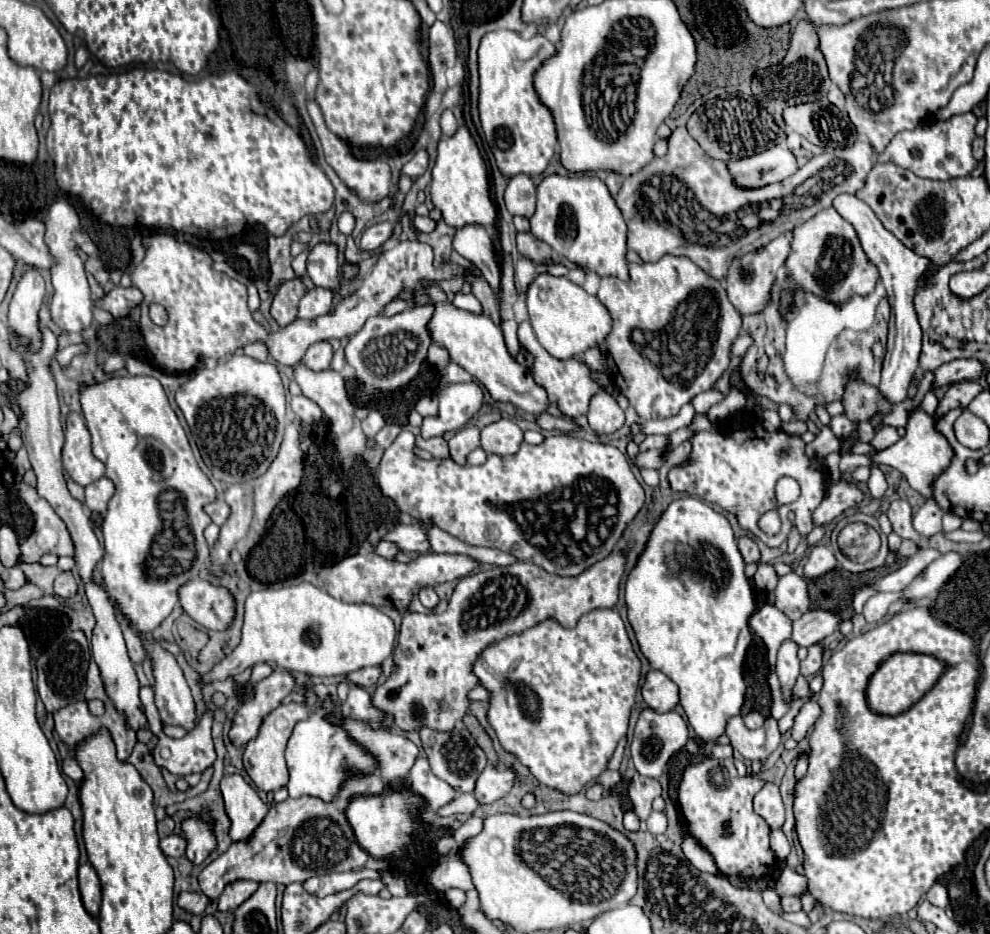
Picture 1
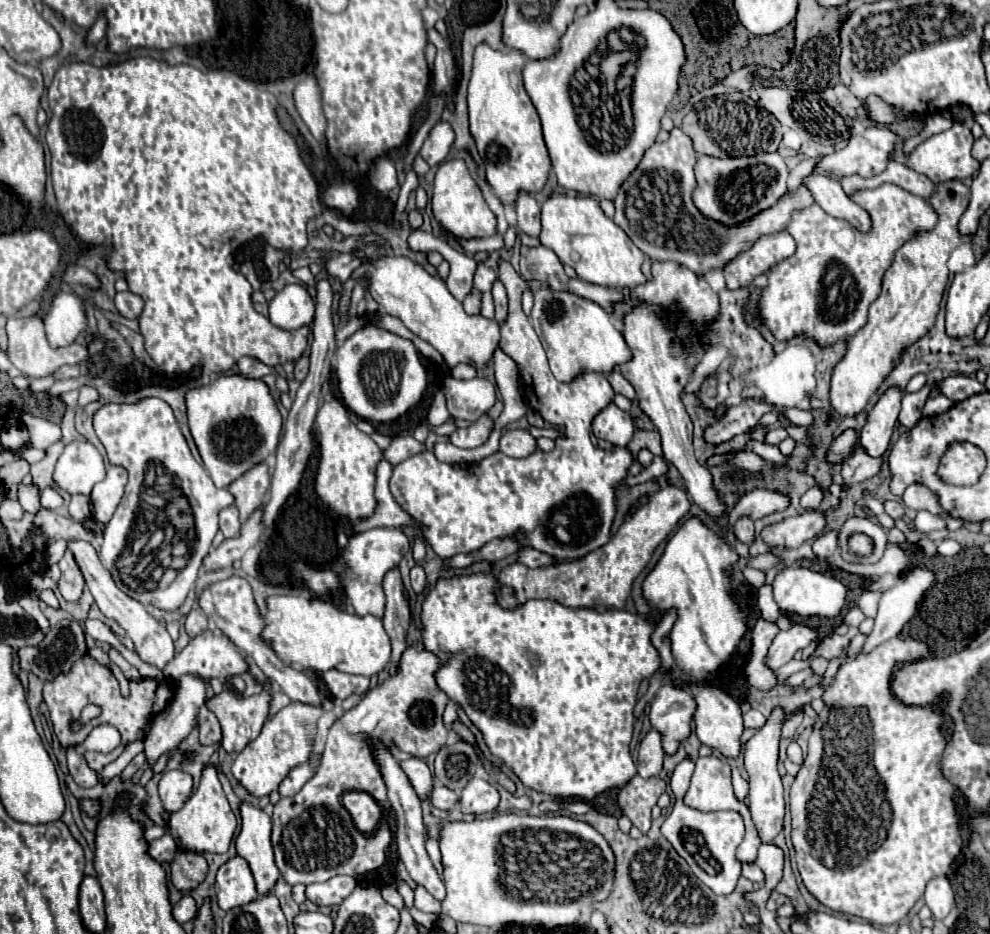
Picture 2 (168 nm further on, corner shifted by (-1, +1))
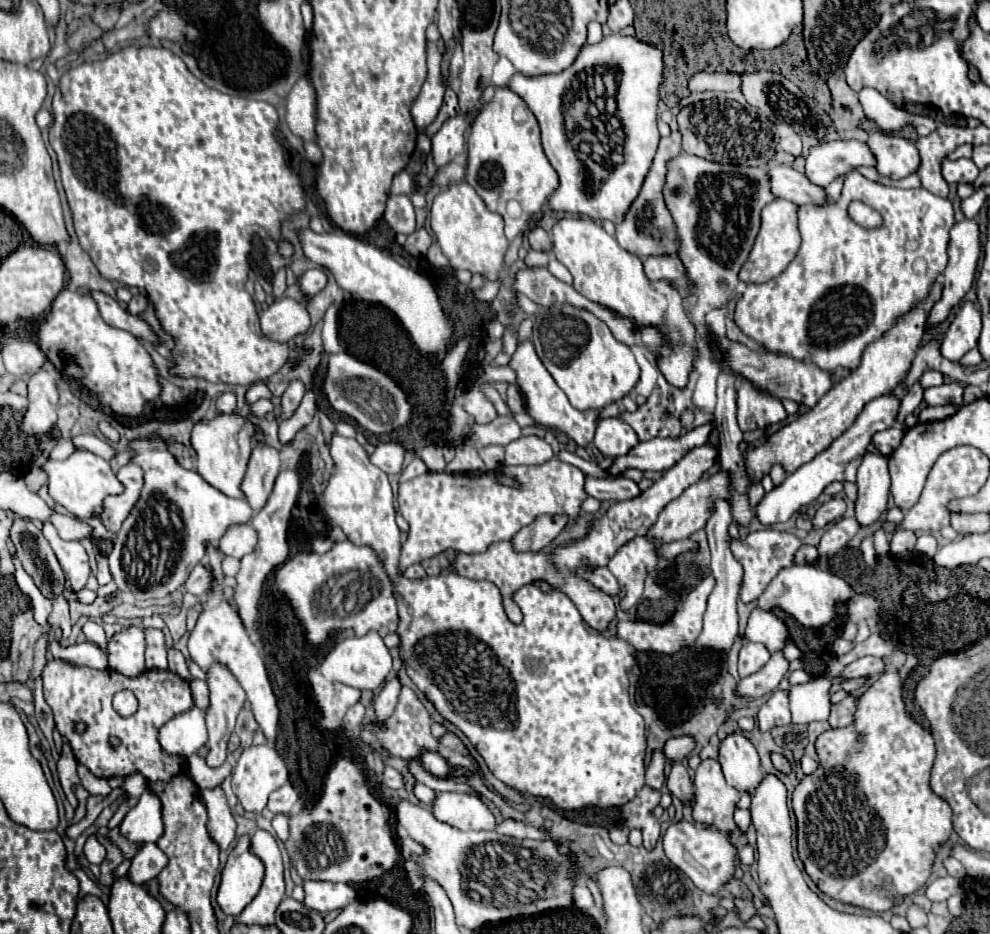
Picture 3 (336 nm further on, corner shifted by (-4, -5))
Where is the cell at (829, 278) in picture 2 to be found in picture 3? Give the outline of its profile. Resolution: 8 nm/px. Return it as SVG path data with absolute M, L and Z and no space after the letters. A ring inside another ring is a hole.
M851 172L845 176L841 198L835 204L799 208L799 232L803 242L797 256L777 278L765 284L747 284L747 290L735 308L735 324L769 352L813 362L829 372L835 372L837 368L851 372L859 366L863 350L871 342L883 338L901 314L907 314L927 298L933 282L937 282L947 266L949 230L953 224L953 206L947 198L935 196L925 188L903 190L883 186L867 180L859 172ZM853 200L877 210L883 216L883 226L875 230L857 226L847 216L847 206Z

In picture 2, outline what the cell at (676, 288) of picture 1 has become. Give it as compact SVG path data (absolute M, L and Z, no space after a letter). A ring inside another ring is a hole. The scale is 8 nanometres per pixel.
M654 262L652 264L652 280L642 286L630 290L630 296L638 300L622 320L622 334L632 352L632 360L620 364L618 370L622 376L634 386L638 396L638 406L658 428L662 438L664 458L674 464L682 478L686 480L686 490L690 498L718 518L724 512L724 504L720 502L716 490L712 488L712 476L706 466L698 464L692 450L692 420L682 404L682 394L686 384L692 378L694 366L708 352L702 342L702 334L710 328L710 322L718 320L720 300L718 294L710 288L710 284L696 276L692 270L674 264L674 262ZM656 310L668 312L676 310L678 316L666 318Z

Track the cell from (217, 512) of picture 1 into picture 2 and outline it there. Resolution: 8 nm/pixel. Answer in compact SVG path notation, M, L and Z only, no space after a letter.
M234 504L222 508L222 512L220 512L220 530L224 532L226 538L238 536L240 522L238 522L238 508Z

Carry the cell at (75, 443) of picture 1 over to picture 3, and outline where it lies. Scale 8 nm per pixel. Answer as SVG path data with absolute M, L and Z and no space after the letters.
M77 450L75 454L71 454L67 460L63 462L55 462L51 458L47 458L41 468L47 472L47 486L49 486L49 496L61 504L69 514L77 516L77 518L91 518L91 516L99 516L103 510L103 500L107 496L113 494L121 494L123 486L117 480L115 472L111 470L109 462L103 460L101 456L89 452L89 450Z

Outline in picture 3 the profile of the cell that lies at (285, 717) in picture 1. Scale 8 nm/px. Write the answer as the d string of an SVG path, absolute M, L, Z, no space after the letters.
M261 744L261 746L251 746L243 750L241 758L237 760L237 766L233 770L233 792L239 798L241 806L245 812L255 812L259 814L267 806L267 798L271 792L281 788L289 780L289 772L285 766L285 760L277 754L277 750L271 744Z

